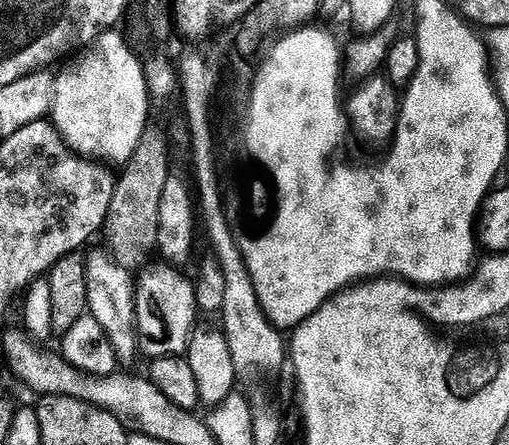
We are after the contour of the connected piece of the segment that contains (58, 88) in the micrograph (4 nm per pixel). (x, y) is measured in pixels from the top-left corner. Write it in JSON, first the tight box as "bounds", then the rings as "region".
{"bounds":[50,31,150,167],"region":[[[109,31],[101,35],[97,41],[93,41],[79,55],[73,56],[64,67],[65,69],[54,77],[55,93],[50,112],[52,124],[64,136],[64,142],[81,157],[107,163],[112,167],[115,167],[114,165],[123,167],[134,155],[145,129],[150,124],[148,118],[150,98],[146,87],[143,60],[132,54],[131,47],[124,42],[120,31]]]}

